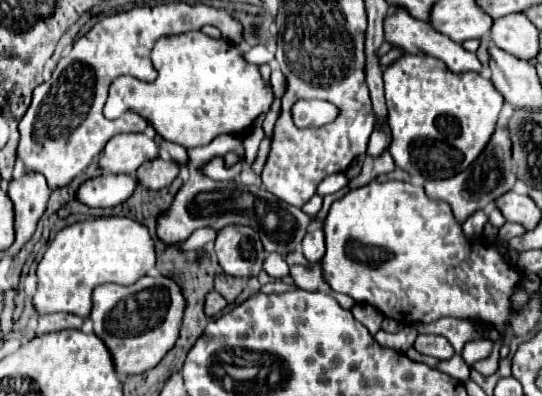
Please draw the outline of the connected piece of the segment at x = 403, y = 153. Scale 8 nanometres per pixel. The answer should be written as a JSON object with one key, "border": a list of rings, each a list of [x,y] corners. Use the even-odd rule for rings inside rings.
{"border":[[[403,55],[383,71],[387,119],[393,133],[389,153],[395,165],[411,175],[413,183],[447,179],[465,171],[495,131],[503,97],[479,73],[455,75],[441,59]]]}

